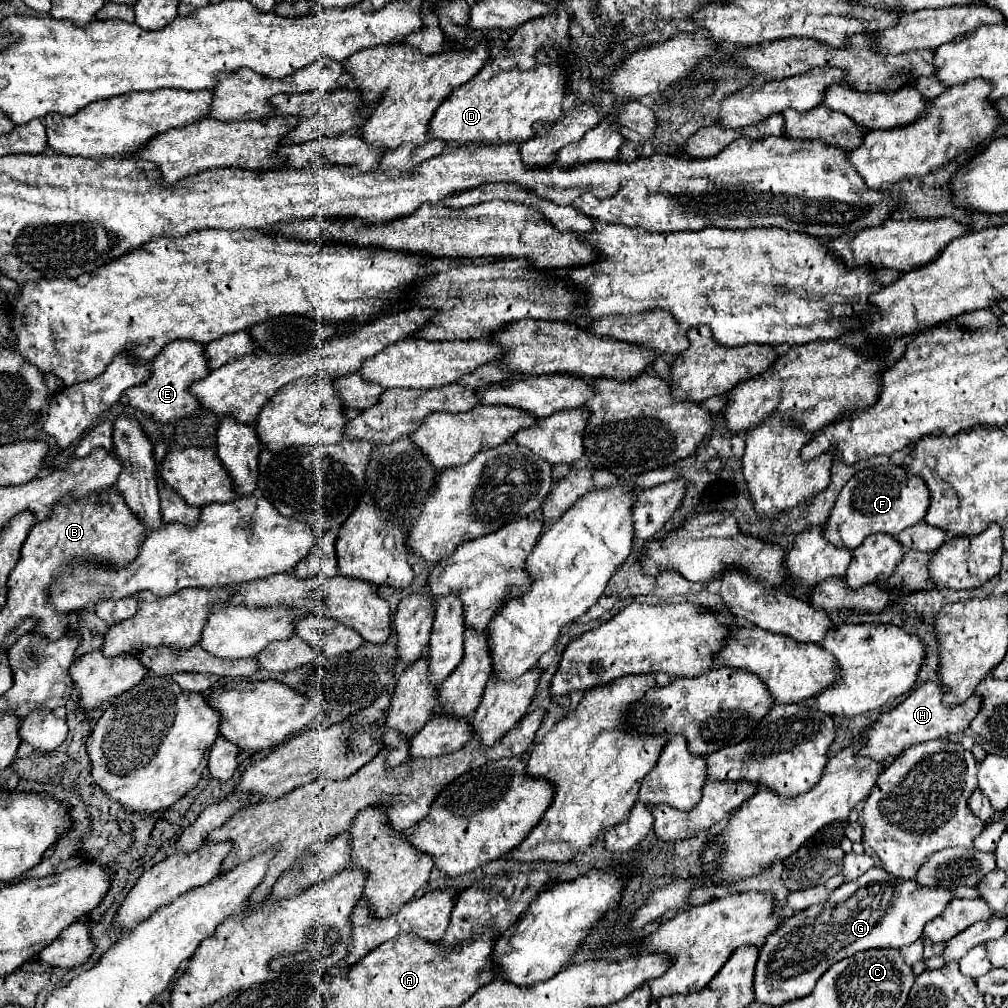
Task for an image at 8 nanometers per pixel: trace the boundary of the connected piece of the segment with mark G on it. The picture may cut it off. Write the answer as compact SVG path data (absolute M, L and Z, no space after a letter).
M879 867L869 869L863 877L857 877L855 881L849 881L837 887L825 903L803 909L781 921L779 929L773 931L769 939L765 941L765 945L759 949L755 981L753 981L755 1001L765 1003L769 1007L785 1005L793 999L801 999L809 995L817 979L833 963L849 955L855 955L867 949L901 949L905 945L911 945L923 935L925 923L929 923L933 917L943 913L949 901L951 901L951 887L921 887L915 881L891 877L889 873L885 873L885 869L879 869Z

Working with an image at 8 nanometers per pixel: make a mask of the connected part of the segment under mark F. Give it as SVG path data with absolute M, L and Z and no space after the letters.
M901 465L869 467L855 473L845 489L841 489L829 521L823 527L823 537L839 547L855 549L867 535L889 533L897 535L903 529L919 523L929 507L929 491L919 477L909 477Z

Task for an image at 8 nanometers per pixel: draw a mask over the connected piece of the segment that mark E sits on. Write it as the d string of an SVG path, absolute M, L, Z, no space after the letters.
M173 341L149 363L149 369L151 373L145 383L131 387L123 393L129 407L141 411L143 415L147 415L159 425L189 417L199 407L197 401L189 395L189 385L193 381L203 379L209 373L205 355L203 355L203 345L193 343L193 341Z

